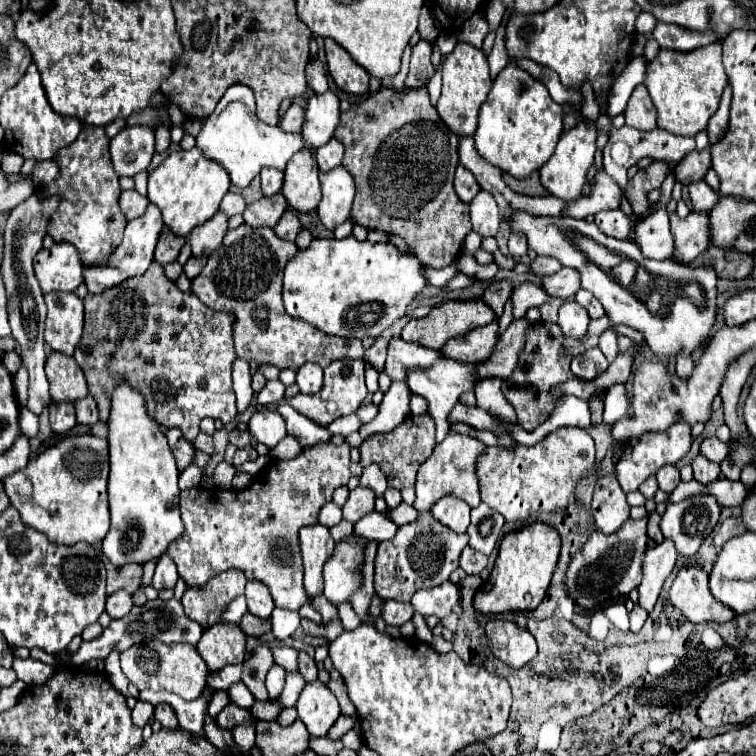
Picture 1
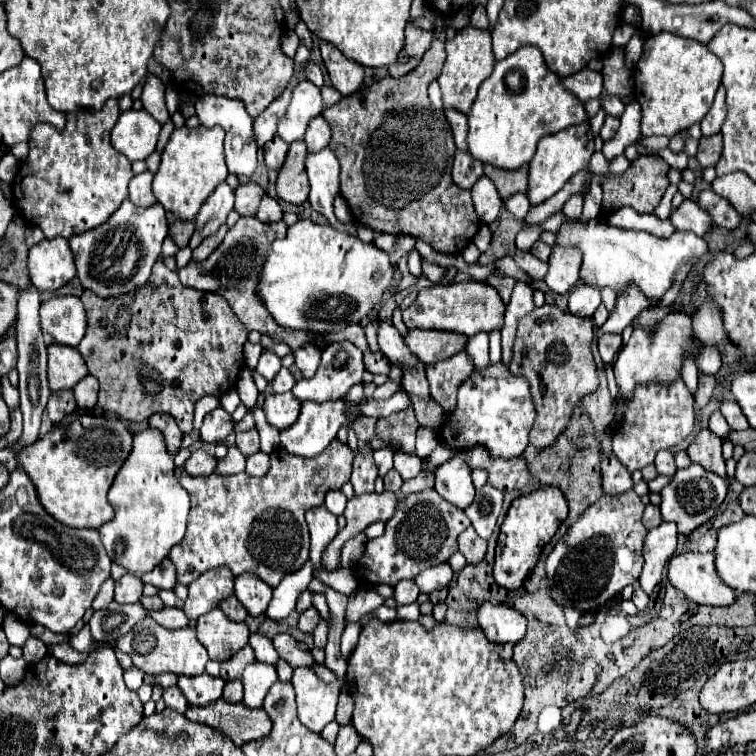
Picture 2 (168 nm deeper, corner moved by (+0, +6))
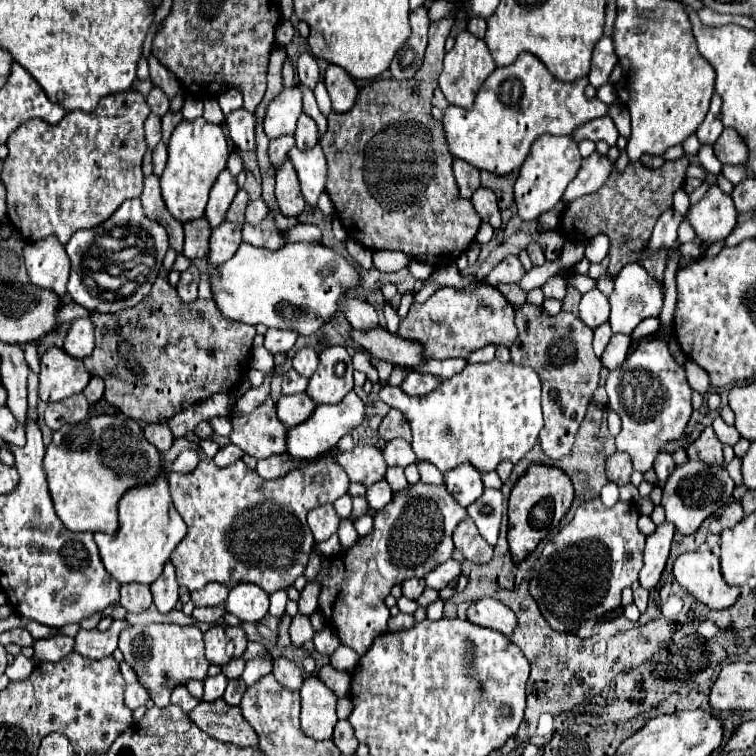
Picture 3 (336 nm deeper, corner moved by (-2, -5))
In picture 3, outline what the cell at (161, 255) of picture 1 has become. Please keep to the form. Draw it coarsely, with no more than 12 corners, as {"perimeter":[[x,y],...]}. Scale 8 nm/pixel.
{"perimeter":[[203,219],[183,225],[183,255],[207,257],[211,227]]}

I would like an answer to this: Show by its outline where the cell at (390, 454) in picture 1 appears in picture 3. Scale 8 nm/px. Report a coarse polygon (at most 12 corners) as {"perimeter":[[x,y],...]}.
{"perimeter":[[397,409],[383,417],[377,435],[411,441],[409,423]]}

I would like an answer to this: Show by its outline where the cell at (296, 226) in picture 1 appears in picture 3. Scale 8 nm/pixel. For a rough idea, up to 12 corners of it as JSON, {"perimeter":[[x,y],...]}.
{"perimeter":[[263,199],[251,201],[245,211],[249,225],[259,225],[269,215]]}

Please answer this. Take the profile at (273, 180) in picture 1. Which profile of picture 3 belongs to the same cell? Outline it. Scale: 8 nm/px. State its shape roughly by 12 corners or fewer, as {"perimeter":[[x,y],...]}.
{"perimeter":[[287,135],[269,143],[269,159],[275,167],[295,147],[295,137]]}

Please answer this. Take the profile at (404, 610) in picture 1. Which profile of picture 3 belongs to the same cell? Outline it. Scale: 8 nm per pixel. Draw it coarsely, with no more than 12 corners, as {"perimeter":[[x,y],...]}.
{"perimeter":[[407,579],[403,595],[417,601],[425,589],[423,579]]}

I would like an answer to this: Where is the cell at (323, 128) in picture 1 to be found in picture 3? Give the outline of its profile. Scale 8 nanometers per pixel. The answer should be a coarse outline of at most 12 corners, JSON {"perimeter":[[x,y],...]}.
{"perimeter":[[299,87],[283,89],[265,115],[265,135],[295,135],[303,113]]}

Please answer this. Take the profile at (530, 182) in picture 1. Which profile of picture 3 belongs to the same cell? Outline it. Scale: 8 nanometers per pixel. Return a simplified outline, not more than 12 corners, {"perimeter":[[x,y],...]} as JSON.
{"perimeter":[[481,171],[481,185],[495,191],[499,209],[515,201],[513,185],[517,171],[505,177]]}

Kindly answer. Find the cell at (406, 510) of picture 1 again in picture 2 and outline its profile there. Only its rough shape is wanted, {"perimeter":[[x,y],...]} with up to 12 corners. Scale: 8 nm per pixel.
{"perimeter":[[391,492],[353,496],[347,524],[325,552],[323,564],[335,570],[343,544],[369,524],[387,522],[399,504]]}

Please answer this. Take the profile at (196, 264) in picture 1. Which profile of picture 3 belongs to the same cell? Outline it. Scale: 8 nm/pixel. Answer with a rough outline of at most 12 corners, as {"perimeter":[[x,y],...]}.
{"perimeter":[[223,221],[209,239],[209,265],[225,263],[241,245],[241,225]]}

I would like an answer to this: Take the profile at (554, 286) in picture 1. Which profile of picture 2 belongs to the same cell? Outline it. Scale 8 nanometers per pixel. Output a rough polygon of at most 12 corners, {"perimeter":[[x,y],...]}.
{"perimeter":[[515,250],[515,260],[533,280],[543,280],[547,262]]}

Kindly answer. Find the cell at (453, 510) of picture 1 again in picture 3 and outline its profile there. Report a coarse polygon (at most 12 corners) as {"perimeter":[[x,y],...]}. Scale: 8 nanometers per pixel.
{"perimeter":[[469,463],[445,471],[443,485],[461,507],[483,493]]}

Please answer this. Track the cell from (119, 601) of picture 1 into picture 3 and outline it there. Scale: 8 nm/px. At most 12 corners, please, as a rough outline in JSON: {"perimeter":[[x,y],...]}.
{"perimeter":[[121,585],[119,605],[129,613],[149,609],[149,585]]}

